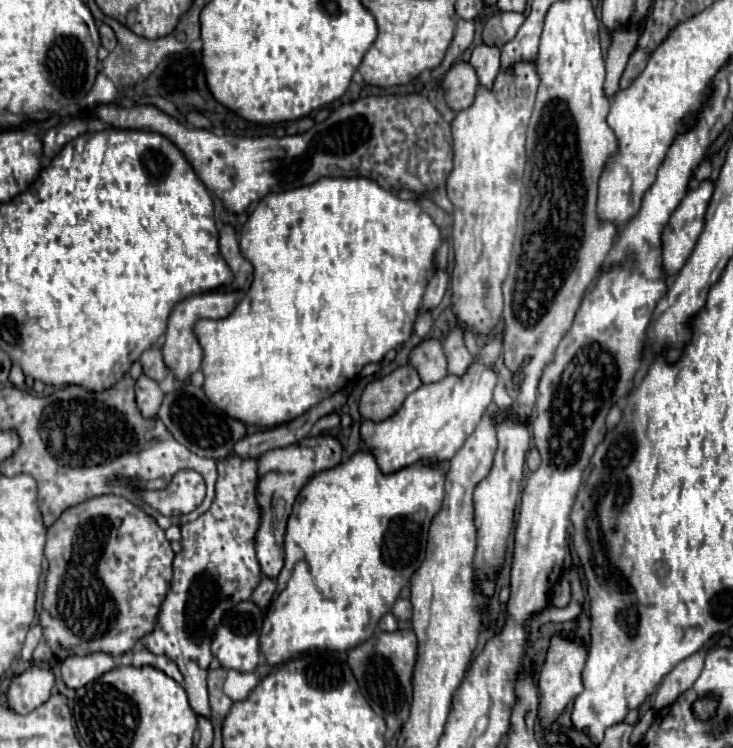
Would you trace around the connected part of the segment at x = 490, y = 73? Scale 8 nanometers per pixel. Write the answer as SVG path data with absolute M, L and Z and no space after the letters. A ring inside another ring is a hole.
M481 42L479 46L475 46L475 50L471 52L471 66L477 72L477 78L483 86L491 88L501 64L499 64L499 48L497 46L489 46L485 42Z

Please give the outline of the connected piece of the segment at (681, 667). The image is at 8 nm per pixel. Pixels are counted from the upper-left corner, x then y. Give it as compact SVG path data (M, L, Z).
M697 652L695 656L689 656L687 660L679 662L669 674L667 680L663 680L661 688L658 688L657 697L654 696L653 709L656 711L665 708L667 704L675 702L681 692L685 692L691 684L694 684L703 668L703 656L705 652Z

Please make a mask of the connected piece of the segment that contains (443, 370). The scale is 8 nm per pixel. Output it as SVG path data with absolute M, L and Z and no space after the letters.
M427 338L419 342L411 350L409 364L417 368L423 384L441 380L447 374L447 360L443 354L443 346L437 338Z

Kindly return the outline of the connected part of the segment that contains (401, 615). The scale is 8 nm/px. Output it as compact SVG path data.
M399 598L395 604L393 604L393 616L399 618L399 620L409 620L411 618L411 602L409 600L403 600Z

